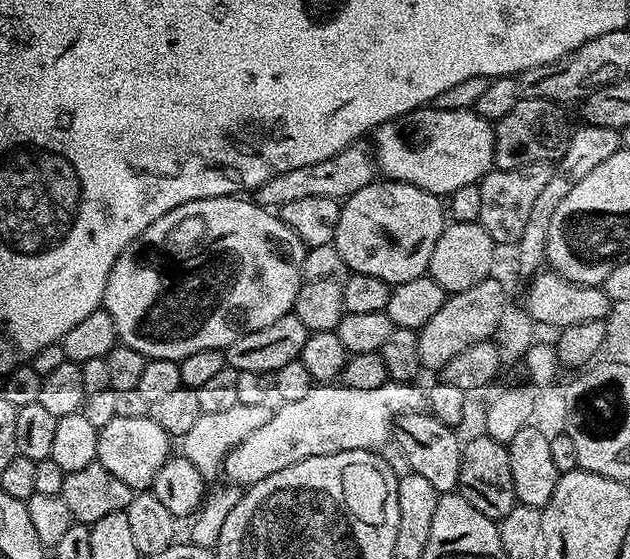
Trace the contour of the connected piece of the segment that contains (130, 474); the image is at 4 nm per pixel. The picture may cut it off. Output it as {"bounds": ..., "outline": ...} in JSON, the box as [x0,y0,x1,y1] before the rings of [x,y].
{"bounds":[97,415,170,490],"outline":[[[147,415],[142,418],[116,416],[114,422],[99,429],[99,434],[97,461],[106,466],[110,474],[122,478],[126,486],[134,490],[151,489],[158,470],[162,470],[170,455],[168,449],[170,437],[166,434],[166,430],[162,430],[162,426],[156,425]]]}

